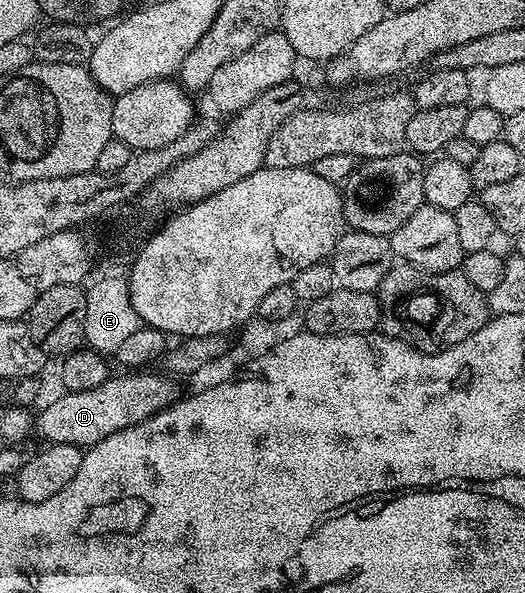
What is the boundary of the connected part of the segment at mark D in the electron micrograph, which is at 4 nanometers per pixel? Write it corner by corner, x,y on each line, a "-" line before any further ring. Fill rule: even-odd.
121,372
121,375
110,376
99,388
90,388
88,392
61,392
54,402
49,402
35,418
36,437
46,438
49,444
71,444
88,448
96,442
103,441
107,436
119,432
123,428
131,428
135,424
145,422
151,416
155,416
160,410
166,410
168,406
178,401
176,377
162,372

